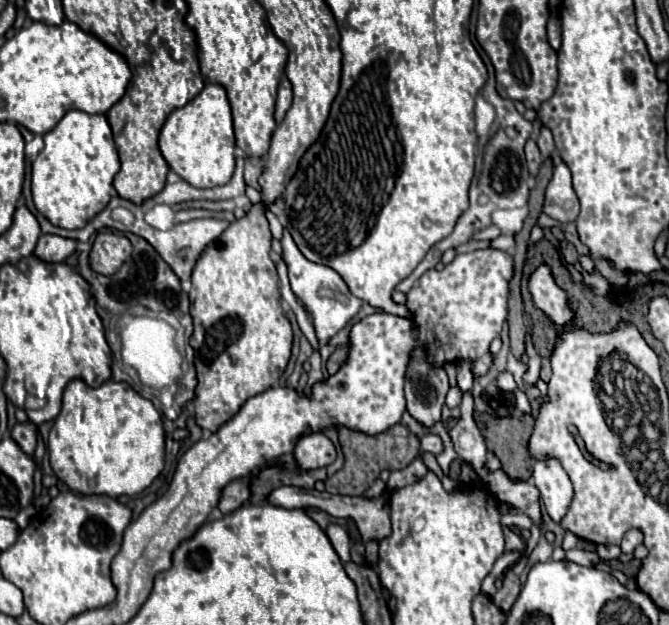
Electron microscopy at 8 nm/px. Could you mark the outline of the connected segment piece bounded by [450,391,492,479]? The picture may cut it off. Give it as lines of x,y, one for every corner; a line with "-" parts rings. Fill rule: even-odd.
466,391
460,403
460,419
456,421
456,425
452,427
450,435
454,441
454,449
456,453
468,461
472,465
472,469
476,471
478,477
488,477
492,471
486,467
486,445
484,445
484,437
480,435
472,413
474,413
474,397
472,391

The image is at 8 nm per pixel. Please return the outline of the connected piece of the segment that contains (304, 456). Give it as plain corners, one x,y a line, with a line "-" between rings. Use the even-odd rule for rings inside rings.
322,433
302,435
294,447
294,459
302,471
320,469
336,459
336,449

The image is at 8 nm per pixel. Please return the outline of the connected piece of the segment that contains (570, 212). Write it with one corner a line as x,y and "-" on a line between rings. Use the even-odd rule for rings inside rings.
560,163
554,167
554,175
546,187
546,199
544,199
544,213
552,219
558,219
560,223
576,221
580,211
580,201
572,189
572,177
570,169

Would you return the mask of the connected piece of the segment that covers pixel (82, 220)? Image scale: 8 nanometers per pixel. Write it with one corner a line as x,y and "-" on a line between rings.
68,111
60,123
44,135
44,149
32,165
32,199
36,209
64,229
84,227
110,201
112,179
120,169
112,129
104,115

